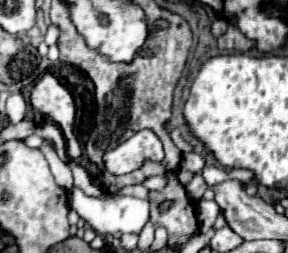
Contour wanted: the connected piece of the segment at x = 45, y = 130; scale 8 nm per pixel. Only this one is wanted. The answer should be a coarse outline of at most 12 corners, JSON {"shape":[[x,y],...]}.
{"shape":[[52,123],[37,126],[36,133],[53,140],[58,156],[65,160],[65,141]]}

